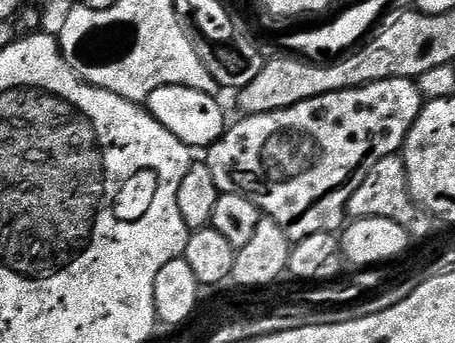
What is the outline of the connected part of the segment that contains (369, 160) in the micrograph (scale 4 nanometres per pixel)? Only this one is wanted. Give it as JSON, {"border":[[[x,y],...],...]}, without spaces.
{"border":[[[391,77],[387,81],[375,81],[355,89],[323,93],[319,97],[311,97],[307,101],[299,101],[299,105],[291,105],[287,109],[279,109],[278,111],[263,113],[262,115],[245,115],[241,117],[241,120],[234,127],[232,124],[226,130],[223,138],[215,141],[207,148],[207,155],[209,155],[207,156],[207,162],[211,169],[211,177],[215,177],[215,185],[220,189],[222,195],[242,195],[247,197],[247,201],[251,201],[261,210],[264,218],[275,221],[275,225],[279,225],[279,229],[283,229],[283,233],[287,233],[290,244],[303,241],[303,237],[311,237],[311,233],[323,233],[324,231],[340,232],[343,224],[346,222],[349,202],[351,201],[351,196],[355,193],[355,189],[359,189],[363,177],[367,177],[367,173],[371,173],[371,168],[374,167],[375,161],[383,161],[383,157],[398,154],[404,148],[405,139],[411,133],[422,106],[421,90],[417,88],[414,80],[404,79],[403,77]]]}

